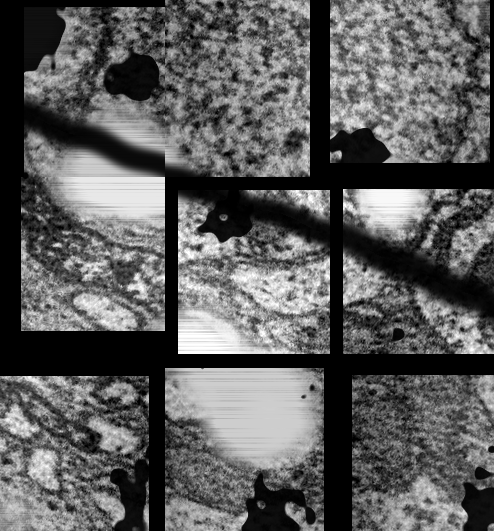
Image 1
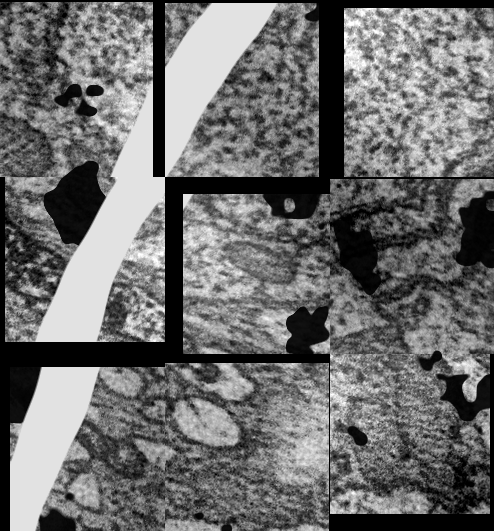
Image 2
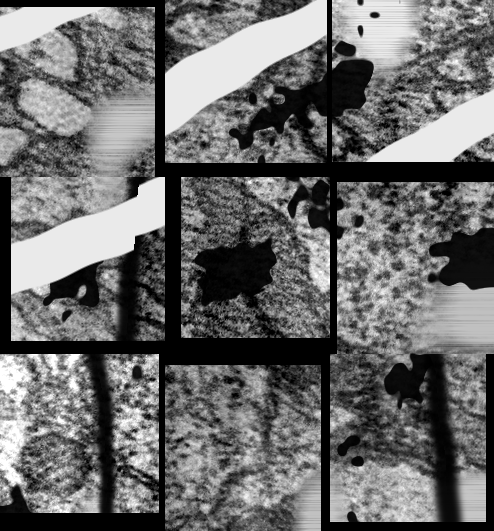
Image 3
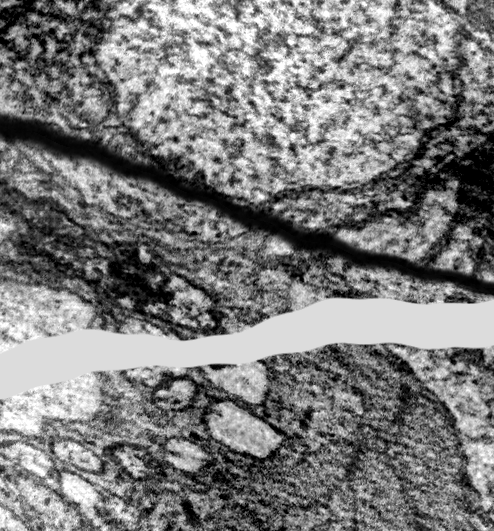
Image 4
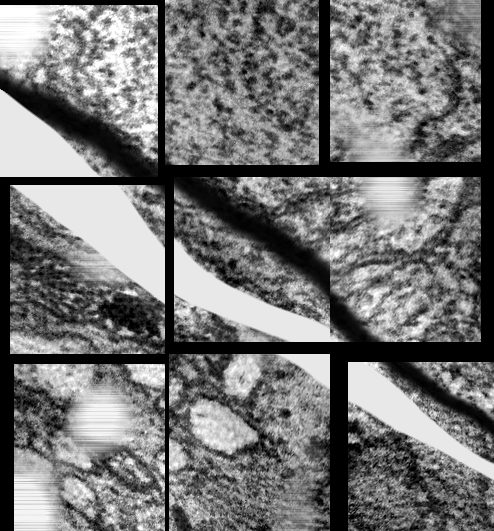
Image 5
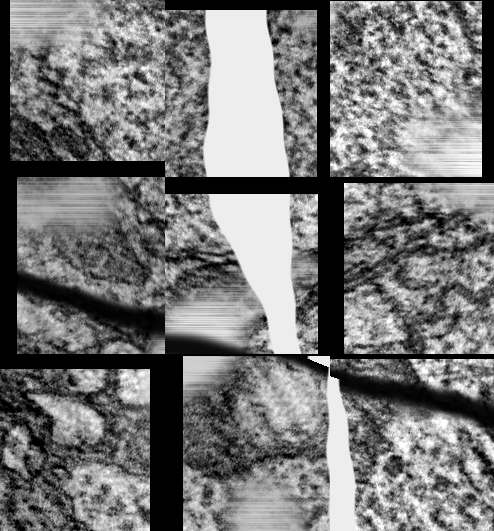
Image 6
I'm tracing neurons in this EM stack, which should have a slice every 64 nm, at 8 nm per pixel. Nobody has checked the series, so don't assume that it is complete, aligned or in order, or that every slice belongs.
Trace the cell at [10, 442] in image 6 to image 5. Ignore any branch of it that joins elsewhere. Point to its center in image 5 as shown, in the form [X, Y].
[75, 492]

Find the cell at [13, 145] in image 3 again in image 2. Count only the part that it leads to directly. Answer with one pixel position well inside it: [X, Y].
[161, 455]

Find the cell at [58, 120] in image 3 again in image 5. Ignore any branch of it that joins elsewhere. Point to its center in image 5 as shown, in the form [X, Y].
[209, 423]

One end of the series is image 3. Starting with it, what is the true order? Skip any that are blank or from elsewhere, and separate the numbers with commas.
3, 4, 5, 2, 1, 6

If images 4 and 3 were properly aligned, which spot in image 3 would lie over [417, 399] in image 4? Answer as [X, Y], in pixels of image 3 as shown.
[257, 209]

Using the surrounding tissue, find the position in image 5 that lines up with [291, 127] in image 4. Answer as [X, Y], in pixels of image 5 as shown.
[282, 121]

